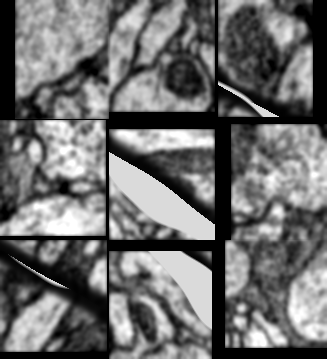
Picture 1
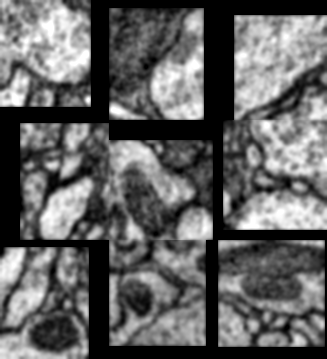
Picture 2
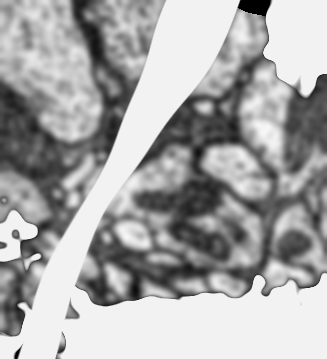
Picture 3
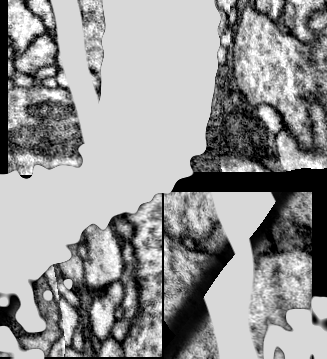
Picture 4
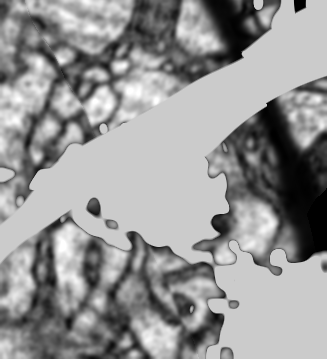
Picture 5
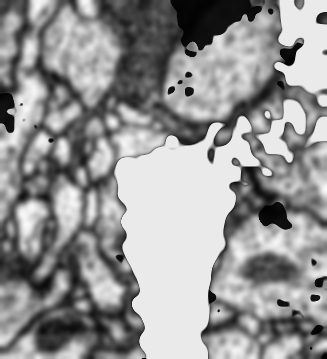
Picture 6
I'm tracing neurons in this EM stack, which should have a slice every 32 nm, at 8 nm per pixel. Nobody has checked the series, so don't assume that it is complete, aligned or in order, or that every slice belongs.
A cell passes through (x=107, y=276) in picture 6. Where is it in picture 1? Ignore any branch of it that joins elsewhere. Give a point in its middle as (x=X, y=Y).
(x=113, y=305)

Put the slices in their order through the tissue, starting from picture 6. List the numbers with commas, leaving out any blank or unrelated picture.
6, 5, 4, 3, 2, 1

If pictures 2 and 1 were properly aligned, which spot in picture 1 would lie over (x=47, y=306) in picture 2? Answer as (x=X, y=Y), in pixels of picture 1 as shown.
(x=176, y=46)

